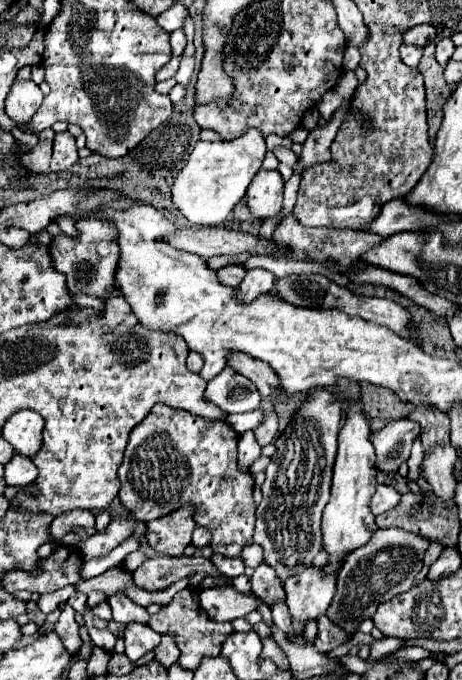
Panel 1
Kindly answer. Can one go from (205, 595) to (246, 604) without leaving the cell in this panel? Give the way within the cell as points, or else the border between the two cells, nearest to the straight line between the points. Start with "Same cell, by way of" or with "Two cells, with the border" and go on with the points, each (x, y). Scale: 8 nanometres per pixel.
Same cell, by way of (226, 605)

